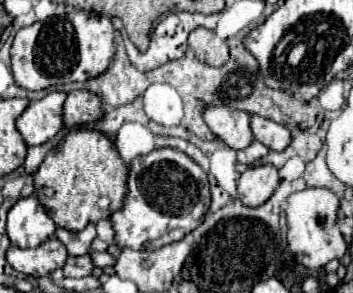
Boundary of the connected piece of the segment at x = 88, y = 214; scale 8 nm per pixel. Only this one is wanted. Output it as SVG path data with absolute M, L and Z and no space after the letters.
M79 129L65 135L57 147L49 151L37 173L33 187L47 215L69 231L81 231L87 223L107 219L123 207L127 195L127 165L121 161L117 147L99 131Z

